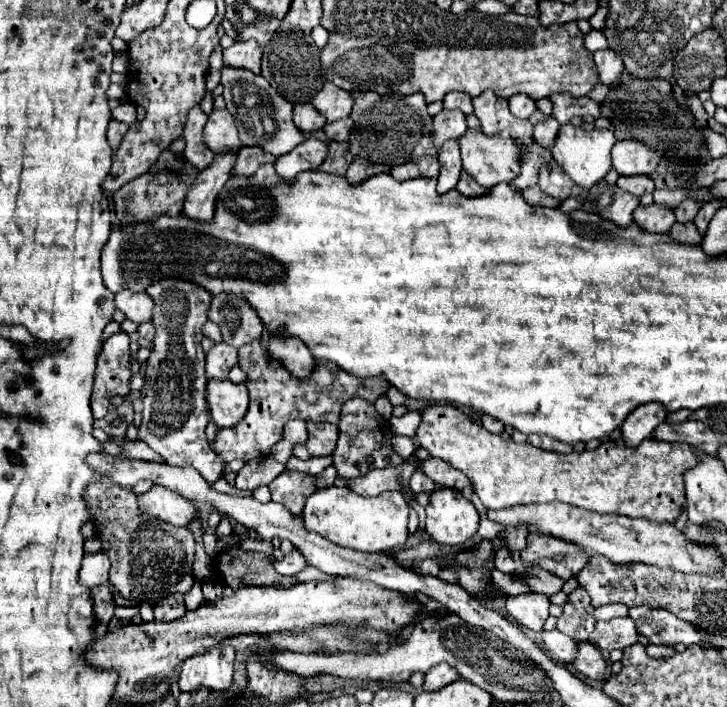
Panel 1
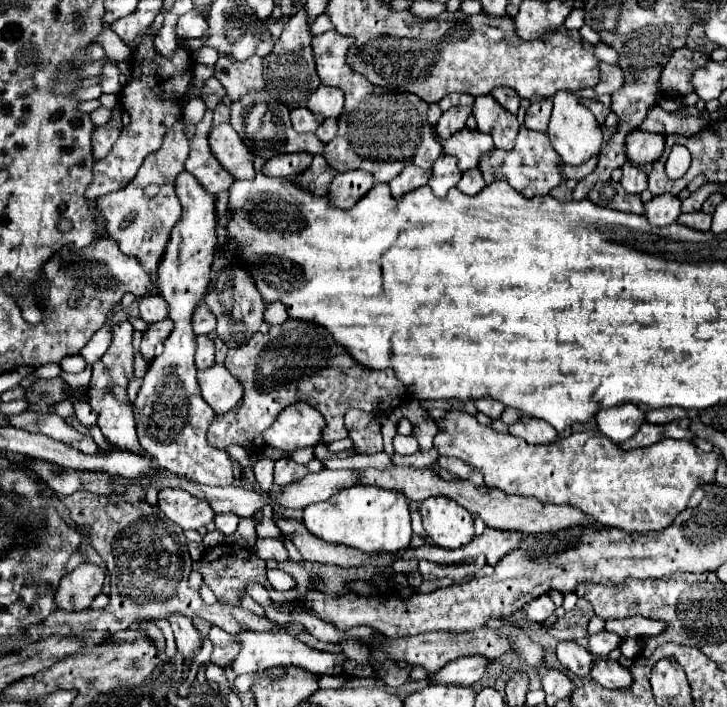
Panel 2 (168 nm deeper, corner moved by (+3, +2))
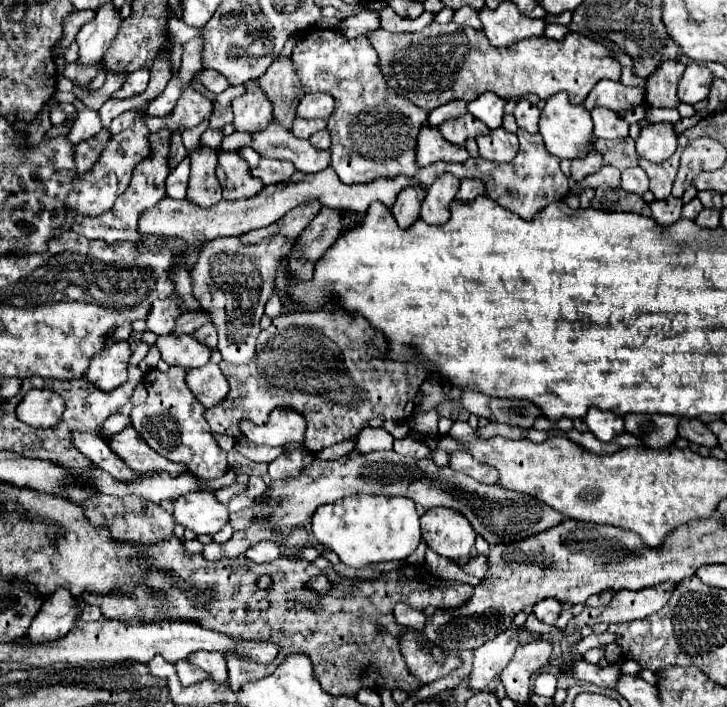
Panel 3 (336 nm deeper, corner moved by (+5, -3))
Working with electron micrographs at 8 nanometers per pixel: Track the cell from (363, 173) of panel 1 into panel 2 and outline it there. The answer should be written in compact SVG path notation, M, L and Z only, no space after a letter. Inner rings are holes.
M353 171L353 173L339 173L329 185L329 205L339 209L351 209L369 189L375 187L373 177L369 173Z

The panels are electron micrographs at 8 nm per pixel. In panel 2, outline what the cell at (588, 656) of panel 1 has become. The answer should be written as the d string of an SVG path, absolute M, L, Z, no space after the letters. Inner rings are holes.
M597 659L591 677L607 689L625 689L633 683L631 671L623 667L619 661L609 661L609 659Z

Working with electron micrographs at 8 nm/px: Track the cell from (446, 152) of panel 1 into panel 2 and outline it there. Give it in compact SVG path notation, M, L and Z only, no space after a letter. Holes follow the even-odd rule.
M443 155L441 159L435 161L427 185L431 187L435 197L445 197L447 191L455 187L459 179L461 179L461 169L457 169L457 161L453 161L449 155Z

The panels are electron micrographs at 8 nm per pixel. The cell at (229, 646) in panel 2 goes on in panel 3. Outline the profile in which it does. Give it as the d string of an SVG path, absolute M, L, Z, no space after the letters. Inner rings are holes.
M179 660L175 664L175 668L177 668L179 680L183 682L183 686L193 686L193 682L203 682L203 678L211 678L209 672L201 670L201 668L193 666L193 664L189 664L187 660Z

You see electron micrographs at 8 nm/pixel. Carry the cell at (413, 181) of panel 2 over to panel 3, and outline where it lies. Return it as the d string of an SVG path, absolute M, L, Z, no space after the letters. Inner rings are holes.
M417 184L407 186L405 190L399 192L395 204L391 206L391 212L401 228L411 226L411 222L415 222L415 218L419 218L419 206L421 206L423 196L425 196L425 188L417 186Z

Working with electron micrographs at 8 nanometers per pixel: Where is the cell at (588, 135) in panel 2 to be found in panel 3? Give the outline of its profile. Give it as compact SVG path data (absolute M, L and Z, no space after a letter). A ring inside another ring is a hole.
M559 92L555 96L551 96L545 104L545 108L541 110L541 120L539 120L539 134L545 140L547 150L557 156L557 158L567 158L567 160L579 160L585 158L591 150L593 144L593 122L591 122L591 114L583 104L571 104L567 100L565 92Z

